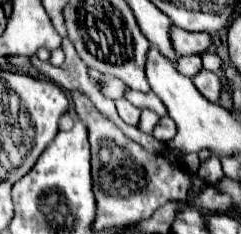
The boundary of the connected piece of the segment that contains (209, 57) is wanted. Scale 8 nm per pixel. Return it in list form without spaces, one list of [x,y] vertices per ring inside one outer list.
[[[205,52],[205,54],[201,56],[201,60],[203,60],[203,68],[205,68],[205,70],[211,70],[211,72],[221,70],[221,58],[219,58],[217,54]]]

